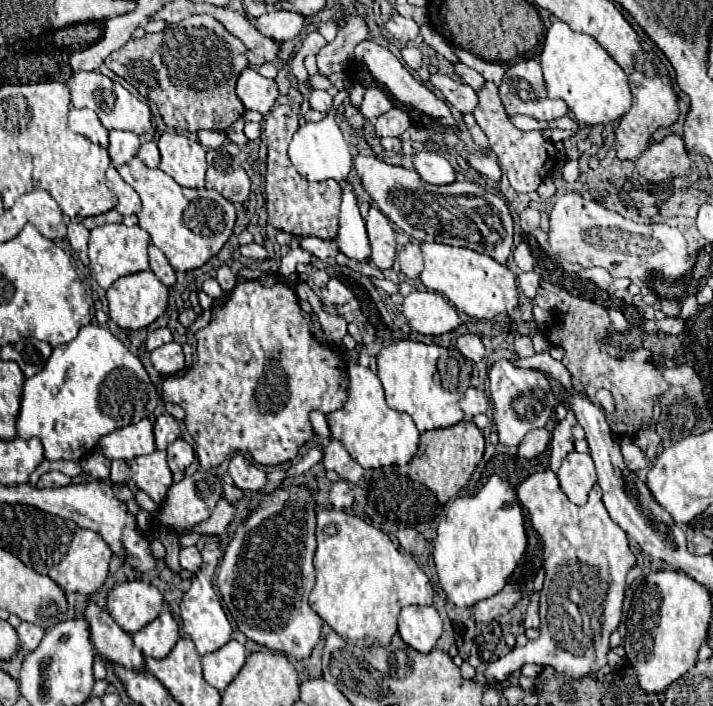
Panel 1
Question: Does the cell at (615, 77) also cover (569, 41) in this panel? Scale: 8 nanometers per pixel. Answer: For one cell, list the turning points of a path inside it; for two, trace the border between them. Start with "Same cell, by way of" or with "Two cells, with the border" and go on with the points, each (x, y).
Same cell, by way of (590, 62)

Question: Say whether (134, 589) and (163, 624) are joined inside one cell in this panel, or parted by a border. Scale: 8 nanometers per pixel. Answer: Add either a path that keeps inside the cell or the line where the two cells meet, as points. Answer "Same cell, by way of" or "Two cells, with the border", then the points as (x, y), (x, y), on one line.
Two cells, with the border (132, 635), (142, 630), (151, 620), (155, 620), (159, 616), (162, 607), (165, 606)

